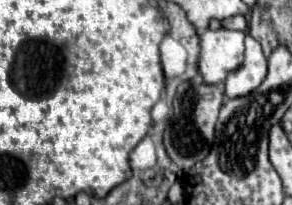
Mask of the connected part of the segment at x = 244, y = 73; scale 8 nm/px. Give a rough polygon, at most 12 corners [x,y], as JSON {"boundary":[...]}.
{"boundary":[[245,38],[245,60],[225,80],[229,98],[263,82],[267,60],[261,44]]}

